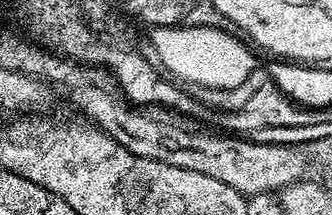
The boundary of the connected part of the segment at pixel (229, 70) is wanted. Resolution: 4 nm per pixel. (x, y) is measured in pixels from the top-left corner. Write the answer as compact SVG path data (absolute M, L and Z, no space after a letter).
M185 25L155 26L147 34L147 41L155 48L155 52L159 52L161 66L169 69L168 73L174 79L182 83L190 82L193 86L205 86L206 91L230 90L243 84L243 80L258 69L256 56L244 46L246 43L236 33L228 34L213 26Z

